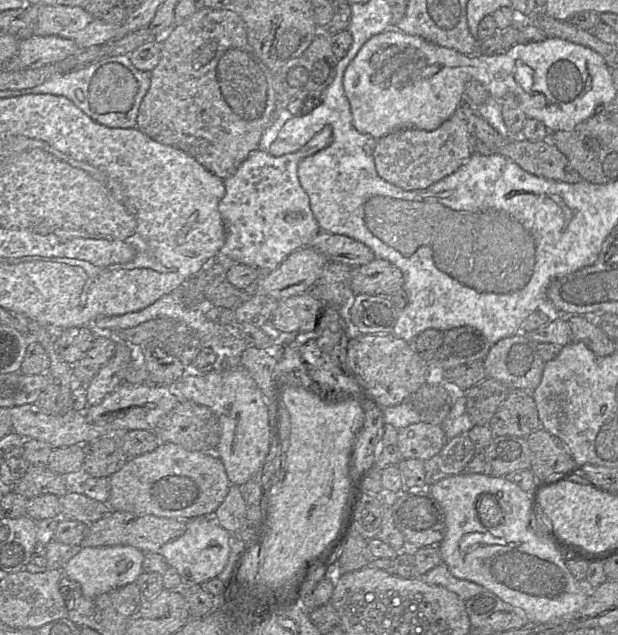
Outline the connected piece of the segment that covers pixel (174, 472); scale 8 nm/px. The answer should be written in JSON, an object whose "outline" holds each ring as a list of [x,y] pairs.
{"outline":[[[160,442],[153,451],[129,458],[120,470],[109,477],[109,482],[110,492],[106,504],[111,511],[185,521],[200,517],[213,517],[231,485],[220,459],[213,452],[189,451],[173,443]]]}

